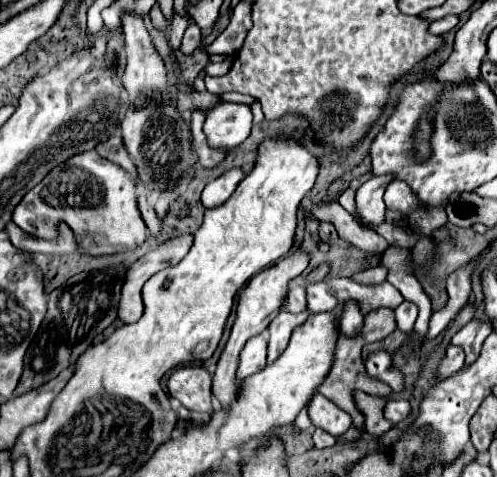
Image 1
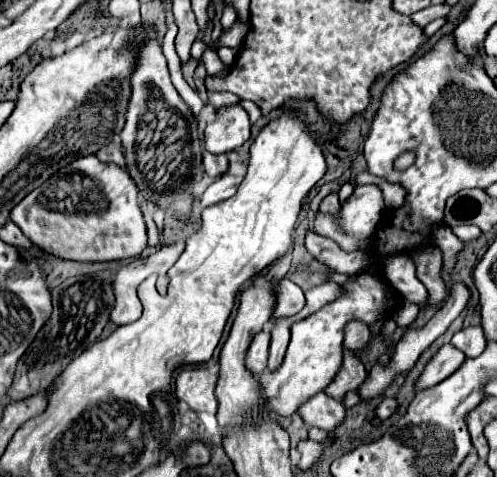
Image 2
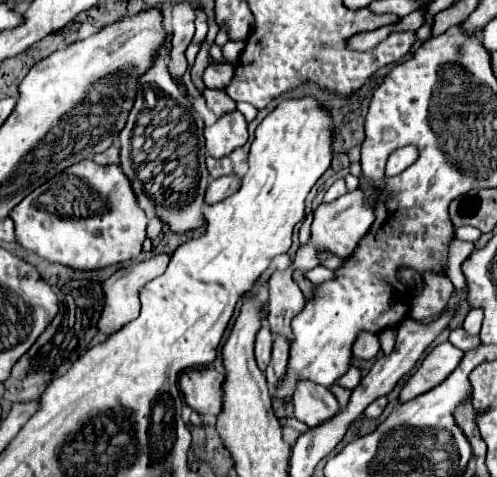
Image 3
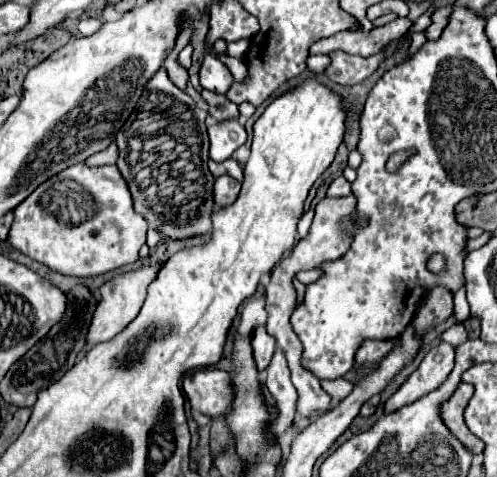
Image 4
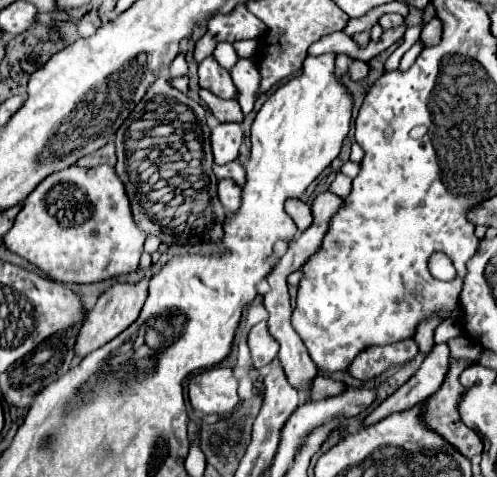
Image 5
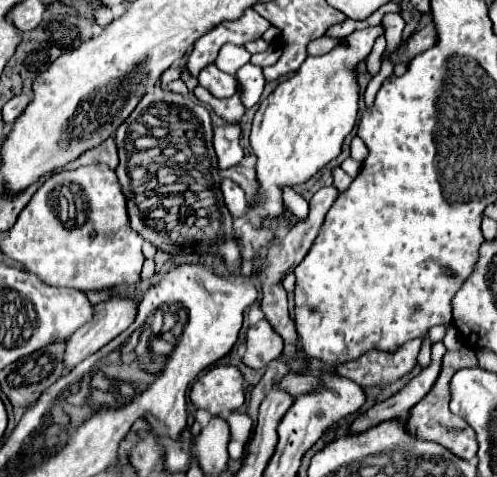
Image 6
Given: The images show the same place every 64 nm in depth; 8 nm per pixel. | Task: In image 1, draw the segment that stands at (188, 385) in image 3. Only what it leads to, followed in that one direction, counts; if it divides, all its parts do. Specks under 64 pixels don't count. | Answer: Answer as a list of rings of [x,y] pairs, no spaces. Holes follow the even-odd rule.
[[[186,366],[176,370],[168,380],[168,392],[192,412],[212,414],[212,374],[206,368]]]

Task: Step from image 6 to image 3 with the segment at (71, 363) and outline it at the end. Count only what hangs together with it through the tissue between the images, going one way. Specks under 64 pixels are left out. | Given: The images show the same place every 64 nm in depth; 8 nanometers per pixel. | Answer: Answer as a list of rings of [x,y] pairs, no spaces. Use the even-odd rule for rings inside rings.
[[[158,254],[156,258],[152,260],[146,260],[146,262],[134,262],[126,268],[120,268],[118,272],[114,272],[102,286],[104,290],[104,308],[102,308],[102,314],[98,318],[98,332],[100,334],[106,334],[106,336],[112,336],[116,334],[122,326],[126,326],[128,322],[132,322],[138,314],[140,314],[140,288],[154,280],[156,276],[160,276],[164,272],[164,268],[168,266],[170,262],[170,256],[168,254]]]

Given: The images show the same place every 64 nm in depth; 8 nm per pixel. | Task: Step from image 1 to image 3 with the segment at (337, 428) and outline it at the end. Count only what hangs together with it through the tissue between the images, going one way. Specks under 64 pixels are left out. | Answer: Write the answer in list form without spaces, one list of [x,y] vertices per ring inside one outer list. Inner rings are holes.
[[[298,380],[294,392],[294,416],[306,426],[322,424],[338,412],[338,402],[328,388],[310,380]]]

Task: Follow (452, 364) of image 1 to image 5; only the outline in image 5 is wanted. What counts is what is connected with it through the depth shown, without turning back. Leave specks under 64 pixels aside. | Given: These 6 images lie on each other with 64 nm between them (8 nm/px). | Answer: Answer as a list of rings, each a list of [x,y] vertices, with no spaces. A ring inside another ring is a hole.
[[[436,344],[432,348],[432,352],[426,356],[424,364],[420,366],[420,370],[402,386],[398,388],[390,398],[386,398],[378,408],[372,410],[372,414],[368,414],[362,422],[362,426],[372,426],[380,420],[384,420],[384,416],[390,416],[394,412],[404,412],[416,404],[420,404],[424,398],[432,396],[432,392],[436,392],[448,372],[448,364],[450,364],[450,350],[446,344]]]

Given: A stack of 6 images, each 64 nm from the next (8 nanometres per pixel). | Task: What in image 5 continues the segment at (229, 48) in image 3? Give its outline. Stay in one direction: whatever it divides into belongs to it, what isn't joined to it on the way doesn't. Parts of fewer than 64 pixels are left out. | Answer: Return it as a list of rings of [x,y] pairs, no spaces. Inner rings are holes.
[[[244,40],[244,42],[236,42],[234,44],[234,48],[240,54],[240,58],[252,58],[258,52],[258,46],[260,46],[258,40]]]

